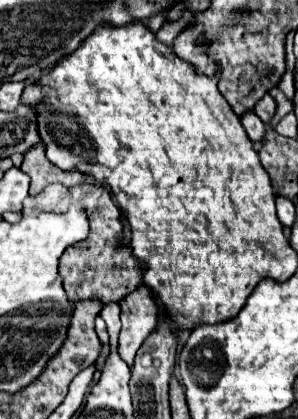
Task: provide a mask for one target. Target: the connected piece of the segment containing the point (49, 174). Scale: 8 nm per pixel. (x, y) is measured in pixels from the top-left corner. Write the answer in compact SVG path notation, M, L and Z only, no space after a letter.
M34 146L24 154L24 162L20 166L22 172L26 172L30 176L30 194L38 194L40 190L44 190L48 184L60 182L64 186L76 186L86 182L86 176L80 172L64 172L60 168L56 168L46 156L44 156L44 146Z

